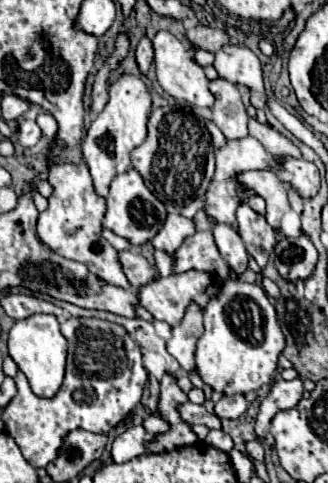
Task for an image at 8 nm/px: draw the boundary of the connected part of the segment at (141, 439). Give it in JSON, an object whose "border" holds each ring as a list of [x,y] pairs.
{"border":[[[134,426],[134,428],[126,430],[124,434],[116,436],[116,440],[112,444],[114,462],[122,464],[122,462],[128,462],[128,460],[144,454],[144,442],[148,442],[148,438],[154,438],[154,436],[148,434],[142,426]]]}

